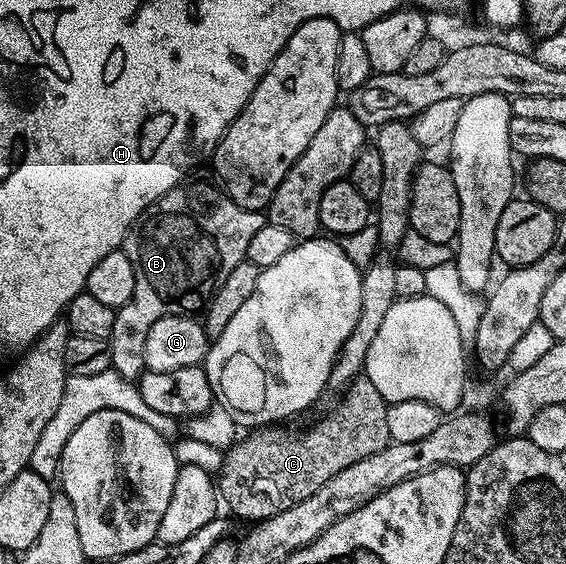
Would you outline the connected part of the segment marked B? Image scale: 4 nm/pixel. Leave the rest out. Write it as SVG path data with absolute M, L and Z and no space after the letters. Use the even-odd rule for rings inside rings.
M185 179L175 185L166 195L162 195L148 209L145 209L132 224L125 237L123 250L130 263L134 263L134 295L124 306L116 310L114 331L107 337L112 352L112 368L118 375L130 382L135 382L145 372L144 352L146 335L154 323L163 317L186 317L196 315L216 296L216 290L248 256L250 239L254 239L258 227L266 224L263 212L246 207L238 207L219 184L211 185L208 181Z

